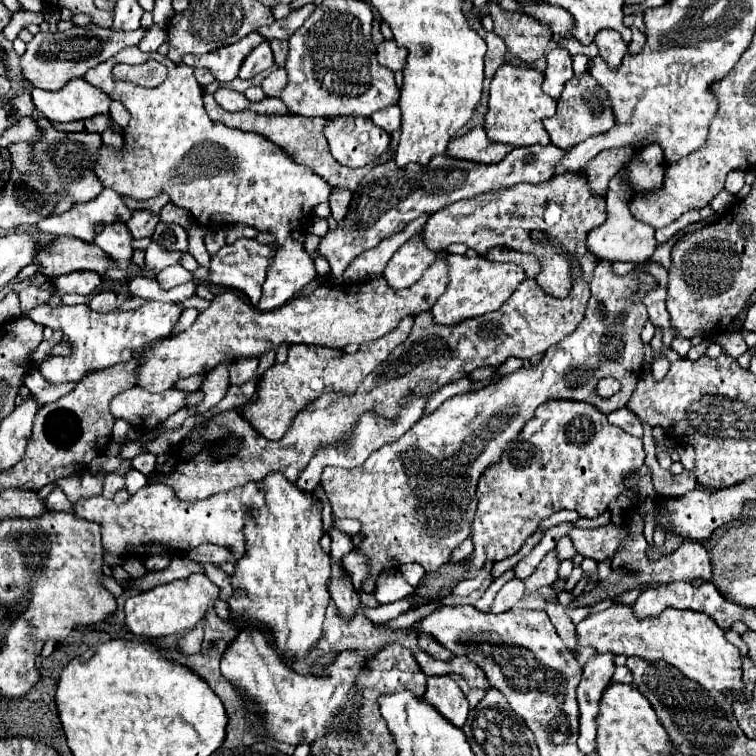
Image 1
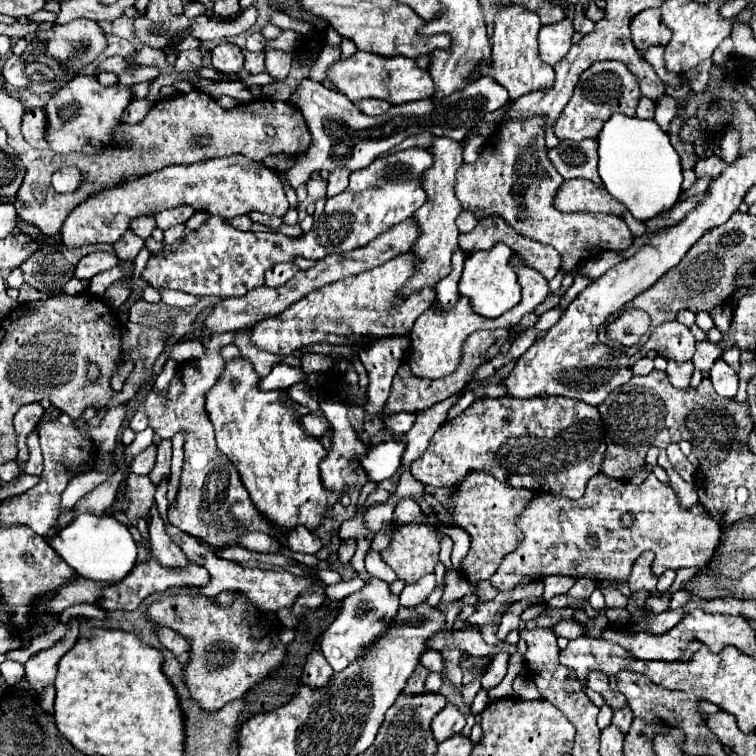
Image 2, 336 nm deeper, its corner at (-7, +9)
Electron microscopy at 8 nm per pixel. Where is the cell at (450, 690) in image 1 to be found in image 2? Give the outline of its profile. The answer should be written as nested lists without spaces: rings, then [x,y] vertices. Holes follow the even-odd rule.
[[[447,704],[431,722],[431,732],[435,742],[445,742],[447,738],[459,734],[463,726],[465,726],[465,716],[453,704]]]

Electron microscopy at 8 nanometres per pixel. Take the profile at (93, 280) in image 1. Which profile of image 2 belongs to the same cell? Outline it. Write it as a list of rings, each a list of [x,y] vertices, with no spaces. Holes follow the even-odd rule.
[[[97,250],[97,252],[91,252],[91,254],[87,254],[87,256],[83,256],[83,258],[79,260],[77,270],[75,270],[75,278],[85,278],[85,280],[89,280],[89,278],[93,278],[95,274],[105,272],[105,270],[117,266],[117,264],[119,264],[119,260],[117,260],[115,254]]]

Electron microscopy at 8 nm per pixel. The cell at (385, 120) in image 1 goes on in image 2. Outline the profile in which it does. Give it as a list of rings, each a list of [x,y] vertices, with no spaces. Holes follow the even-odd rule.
[[[363,98],[363,100],[359,100],[359,102],[355,102],[355,106],[363,112],[363,114],[367,114],[367,116],[379,116],[379,114],[383,114],[383,112],[387,112],[389,110],[389,102],[385,102],[385,100],[375,100],[375,98]]]

